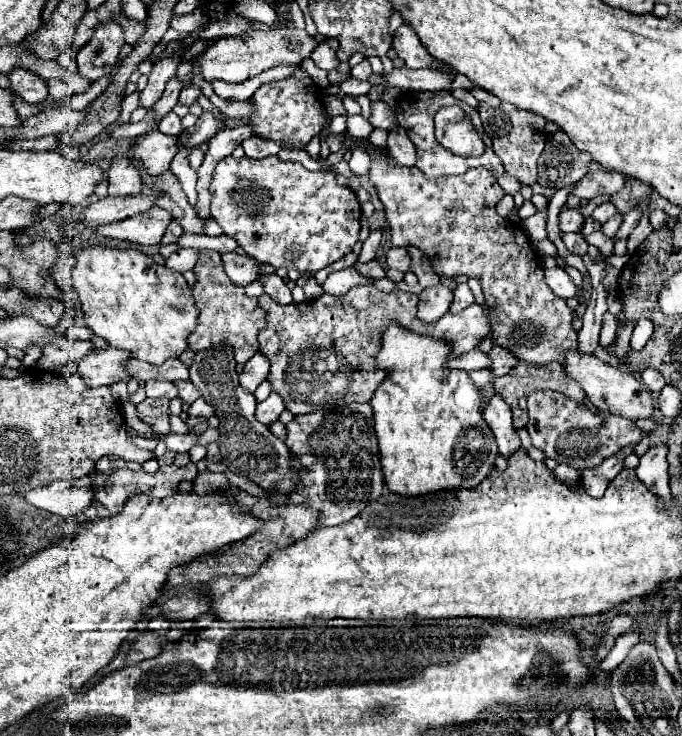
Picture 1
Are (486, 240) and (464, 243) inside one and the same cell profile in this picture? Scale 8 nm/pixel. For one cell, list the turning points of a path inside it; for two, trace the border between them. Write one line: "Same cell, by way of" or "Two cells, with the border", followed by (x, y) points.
Same cell, by way of (474, 241)

